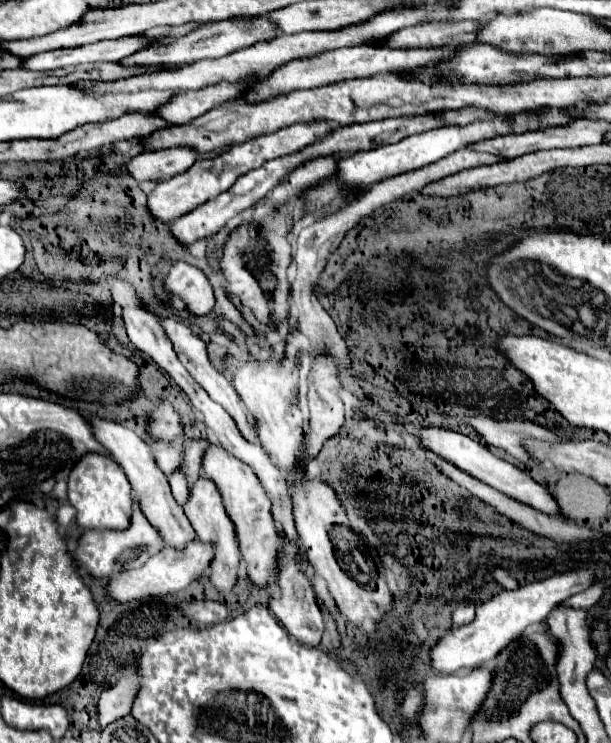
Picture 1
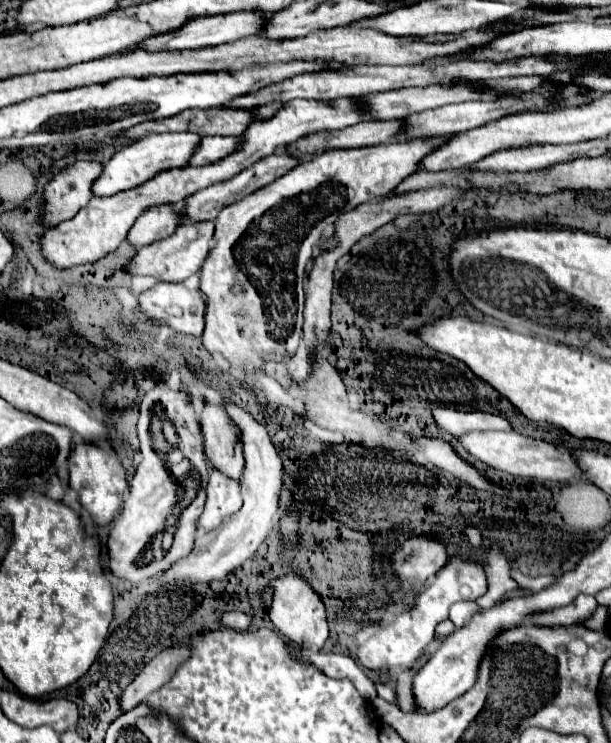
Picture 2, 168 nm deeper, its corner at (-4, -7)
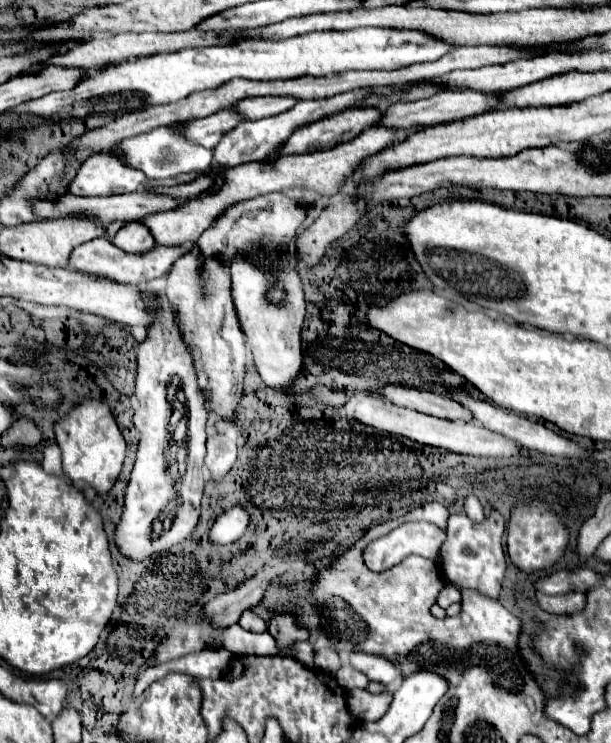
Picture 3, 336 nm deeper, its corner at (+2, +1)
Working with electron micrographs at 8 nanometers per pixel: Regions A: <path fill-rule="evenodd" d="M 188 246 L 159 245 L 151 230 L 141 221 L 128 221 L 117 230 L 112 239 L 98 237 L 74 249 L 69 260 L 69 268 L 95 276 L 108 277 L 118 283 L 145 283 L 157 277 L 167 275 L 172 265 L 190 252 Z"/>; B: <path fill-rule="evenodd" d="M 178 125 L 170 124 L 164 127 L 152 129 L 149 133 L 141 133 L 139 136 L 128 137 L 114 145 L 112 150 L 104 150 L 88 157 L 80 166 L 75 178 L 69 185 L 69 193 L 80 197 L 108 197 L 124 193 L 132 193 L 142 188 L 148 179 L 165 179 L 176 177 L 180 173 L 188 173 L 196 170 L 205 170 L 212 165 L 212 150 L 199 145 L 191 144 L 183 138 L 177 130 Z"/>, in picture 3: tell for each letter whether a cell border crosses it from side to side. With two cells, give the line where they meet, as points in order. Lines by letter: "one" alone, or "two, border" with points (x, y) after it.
A: two, border (111, 239), (116, 246), (127, 252), (135, 253), (144, 252), (156, 244)
B: two, border (114, 149), (129, 166), (138, 168), (148, 178)

